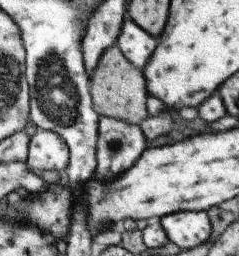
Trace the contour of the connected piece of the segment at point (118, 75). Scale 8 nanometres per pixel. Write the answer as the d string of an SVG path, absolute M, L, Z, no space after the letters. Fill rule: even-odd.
M109 47L93 77L90 79L92 83L92 99L96 111L104 117L113 117L127 123L140 125L141 121L149 119L148 111L148 87L145 85L147 79L144 71L128 61L127 57L121 52L120 47Z

